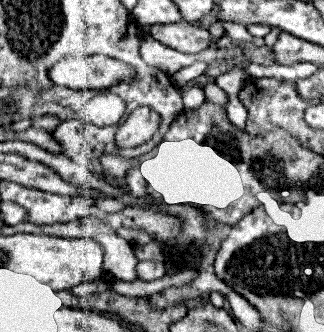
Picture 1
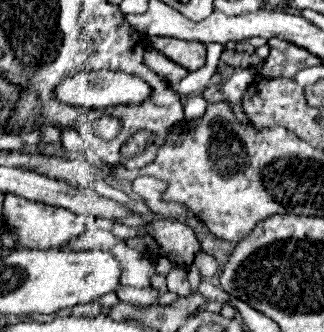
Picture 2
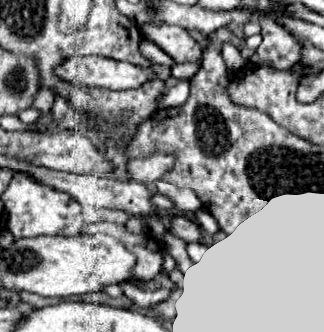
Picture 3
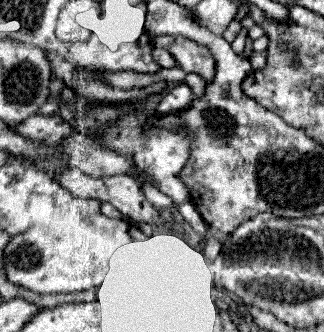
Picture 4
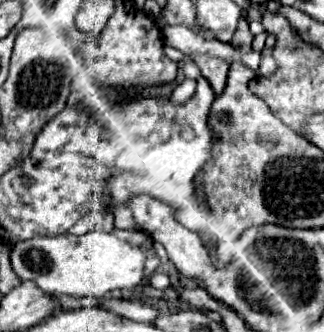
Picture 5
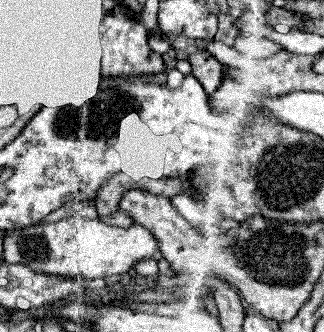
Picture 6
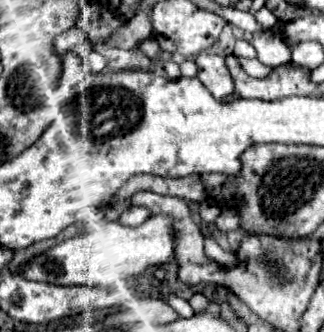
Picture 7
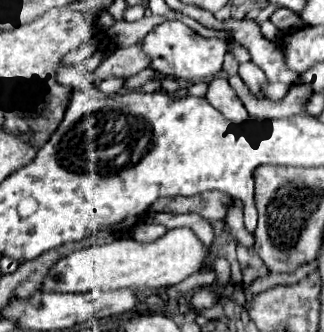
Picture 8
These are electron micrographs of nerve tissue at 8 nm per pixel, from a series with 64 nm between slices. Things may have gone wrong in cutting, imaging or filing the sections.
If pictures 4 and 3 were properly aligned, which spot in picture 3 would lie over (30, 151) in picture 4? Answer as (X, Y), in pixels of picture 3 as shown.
(20, 152)

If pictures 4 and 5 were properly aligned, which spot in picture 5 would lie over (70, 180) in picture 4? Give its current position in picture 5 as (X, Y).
(84, 191)

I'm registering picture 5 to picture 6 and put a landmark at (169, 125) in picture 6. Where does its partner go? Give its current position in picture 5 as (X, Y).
(176, 130)

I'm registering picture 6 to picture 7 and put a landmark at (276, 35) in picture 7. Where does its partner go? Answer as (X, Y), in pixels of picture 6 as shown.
(268, 28)

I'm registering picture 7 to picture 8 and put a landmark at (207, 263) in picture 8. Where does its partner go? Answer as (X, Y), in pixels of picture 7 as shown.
(199, 242)

